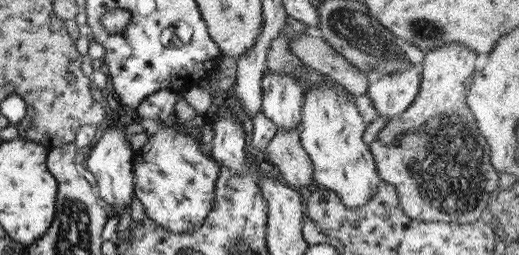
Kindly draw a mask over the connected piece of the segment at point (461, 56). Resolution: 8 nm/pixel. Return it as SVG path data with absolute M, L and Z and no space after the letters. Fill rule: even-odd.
M447 44L426 52L419 65L419 90L413 102L399 115L389 117L376 139L368 145L378 178L394 189L399 207L409 219L470 224L479 220L489 194L497 188L498 177L490 164L489 146L479 134L476 120L465 102L463 82L474 71L476 56L463 44Z

